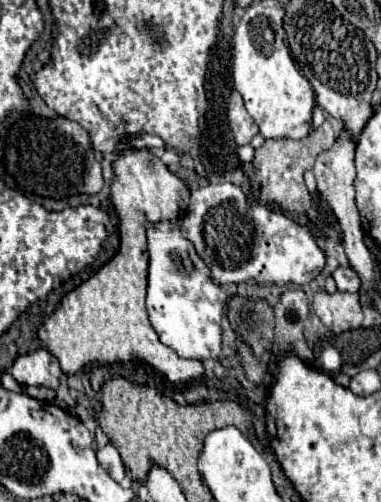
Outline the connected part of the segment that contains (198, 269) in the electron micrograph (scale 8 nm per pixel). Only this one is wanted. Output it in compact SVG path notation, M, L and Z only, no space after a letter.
M150 224L148 226L148 296L146 308L150 322L160 340L174 348L180 358L192 360L216 360L222 352L222 314L228 294L210 280L206 264L196 256L196 250L180 232L180 224Z

